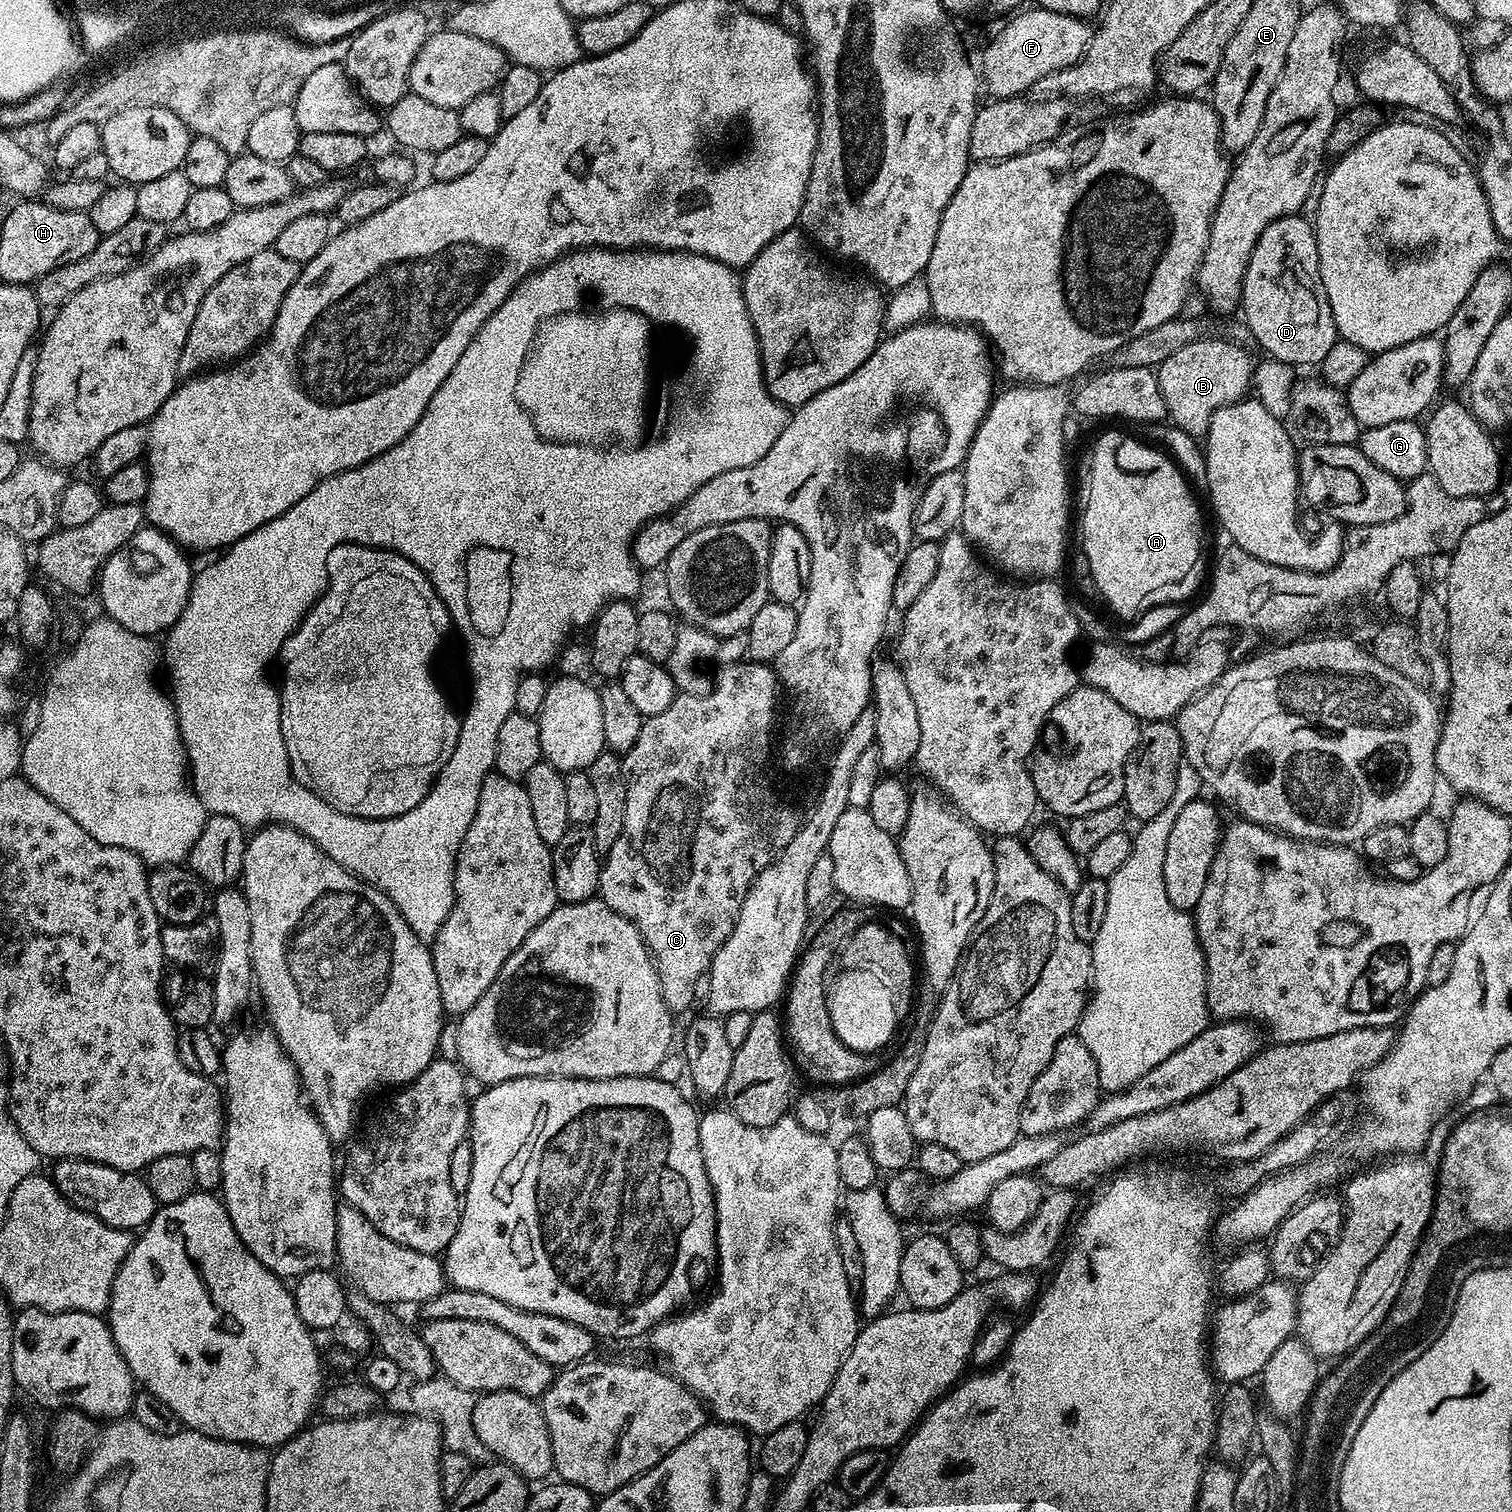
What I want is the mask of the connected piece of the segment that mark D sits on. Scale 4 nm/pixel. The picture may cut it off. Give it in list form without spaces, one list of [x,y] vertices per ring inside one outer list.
[[[1283,216],[1262,230],[1246,266],[1240,308],[1251,339],[1260,343],[1264,354],[1293,366],[1320,366],[1330,354],[1330,346],[1336,344],[1338,333],[1322,286],[1316,229],[1311,219],[1302,217]]]

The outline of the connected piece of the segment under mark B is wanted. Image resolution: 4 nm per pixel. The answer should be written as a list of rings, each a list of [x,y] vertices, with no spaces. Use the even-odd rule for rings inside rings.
[[[1201,338],[1182,346],[1170,354],[1166,362],[1155,369],[1162,398],[1166,402],[1167,419],[1186,434],[1197,438],[1207,433],[1210,422],[1222,406],[1237,404],[1249,395],[1254,384],[1254,359],[1247,351],[1231,339],[1208,340]]]

